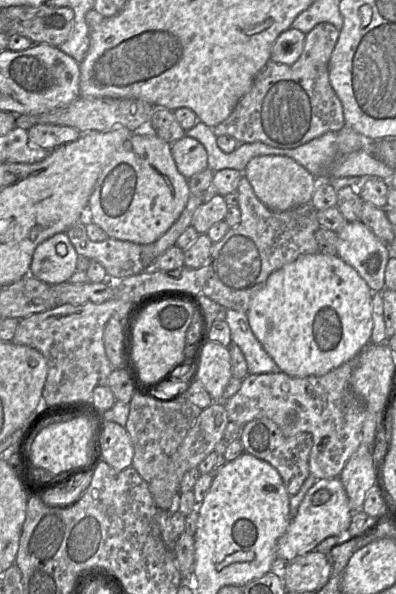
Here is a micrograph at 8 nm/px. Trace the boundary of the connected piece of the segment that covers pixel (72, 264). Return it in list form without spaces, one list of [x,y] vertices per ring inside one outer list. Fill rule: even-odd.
[[[57,233],[35,248],[29,275],[49,285],[67,282],[76,271],[77,258],[67,234]]]

